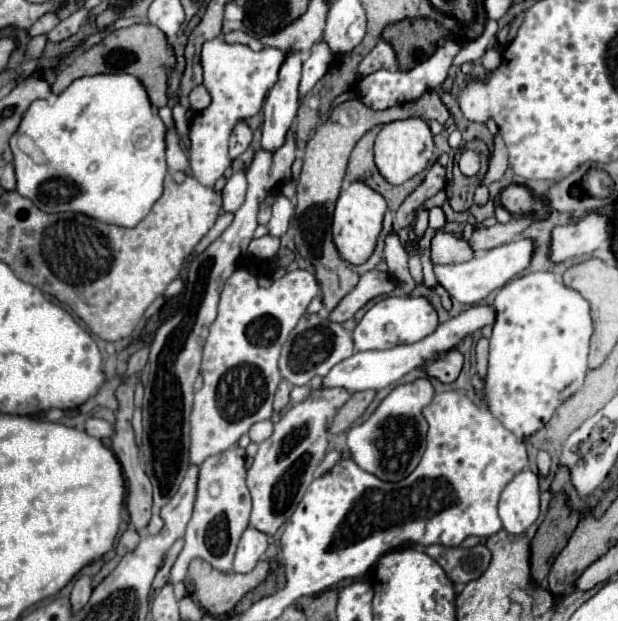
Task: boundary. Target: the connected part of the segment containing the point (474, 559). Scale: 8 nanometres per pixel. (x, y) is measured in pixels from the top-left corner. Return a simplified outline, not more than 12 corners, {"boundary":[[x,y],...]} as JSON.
{"boundary":[[485,544],[427,546],[453,584],[477,580],[491,562]]}

